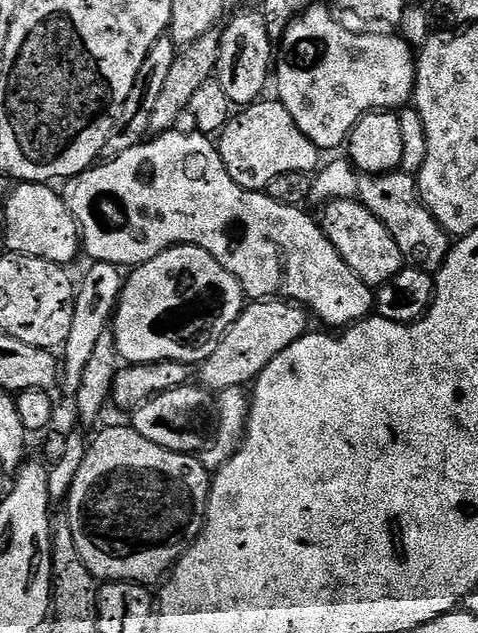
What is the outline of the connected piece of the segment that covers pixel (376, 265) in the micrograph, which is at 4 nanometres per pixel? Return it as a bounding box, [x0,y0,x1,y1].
[319,198,405,288]

